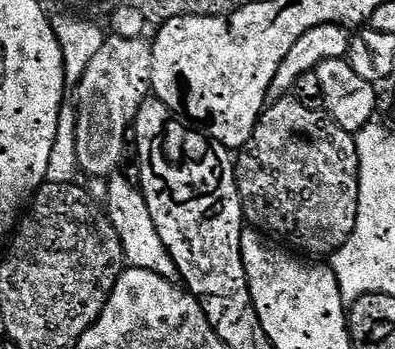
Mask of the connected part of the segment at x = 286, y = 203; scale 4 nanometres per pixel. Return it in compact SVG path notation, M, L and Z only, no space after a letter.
M296 97L277 99L265 106L250 141L235 156L244 221L265 236L277 235L293 252L331 257L356 224L360 188L356 141L327 114L311 111L292 98Z

